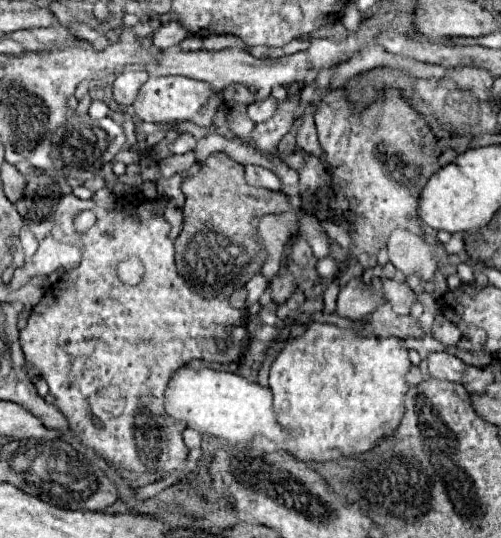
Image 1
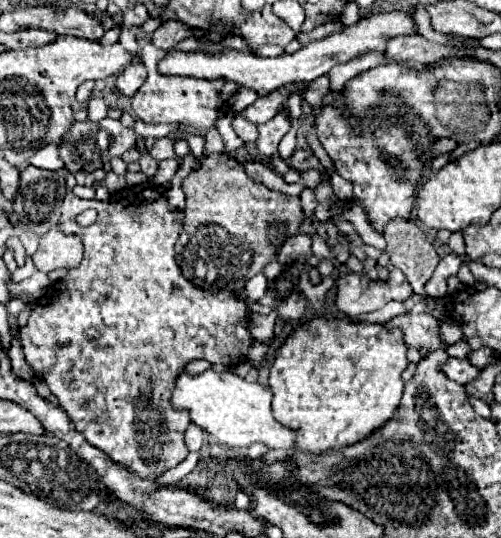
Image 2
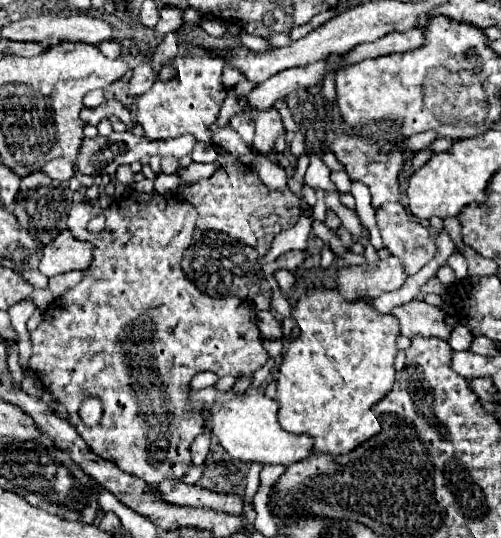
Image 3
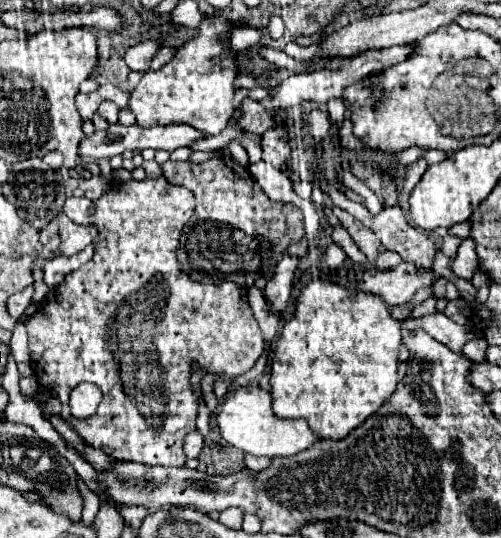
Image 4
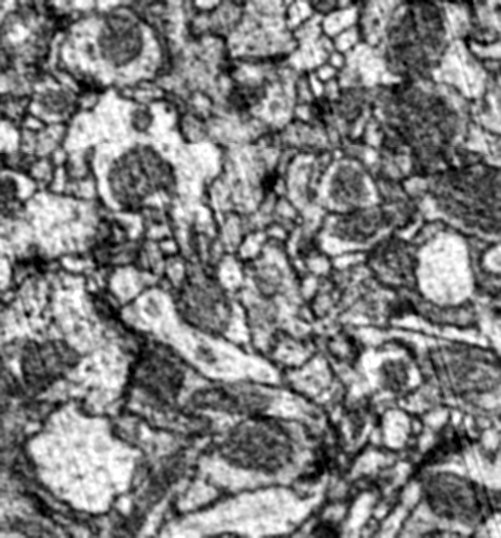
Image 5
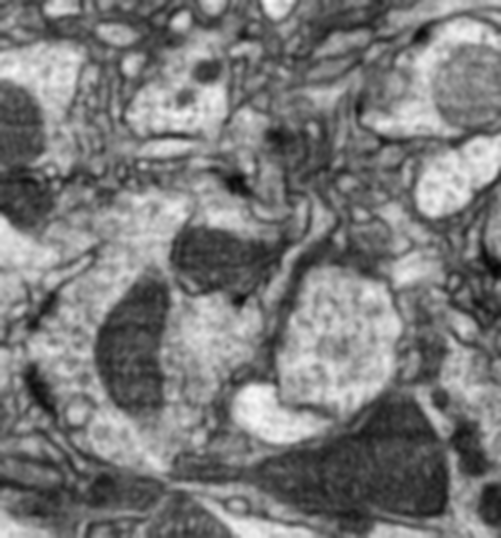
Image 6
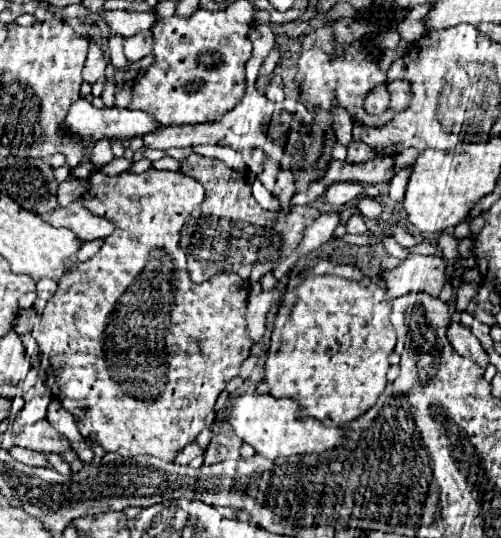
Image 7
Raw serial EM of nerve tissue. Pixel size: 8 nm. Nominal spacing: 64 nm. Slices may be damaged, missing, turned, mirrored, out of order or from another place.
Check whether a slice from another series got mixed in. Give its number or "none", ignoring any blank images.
5

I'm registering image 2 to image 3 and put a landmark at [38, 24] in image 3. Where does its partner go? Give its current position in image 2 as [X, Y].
[32, 14]

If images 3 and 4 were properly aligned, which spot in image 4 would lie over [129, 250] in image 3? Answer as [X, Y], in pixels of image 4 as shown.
[123, 240]

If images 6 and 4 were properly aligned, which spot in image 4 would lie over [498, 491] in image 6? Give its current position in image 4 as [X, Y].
[492, 502]

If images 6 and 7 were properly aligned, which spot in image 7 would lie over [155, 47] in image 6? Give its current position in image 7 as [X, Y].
[161, 36]

